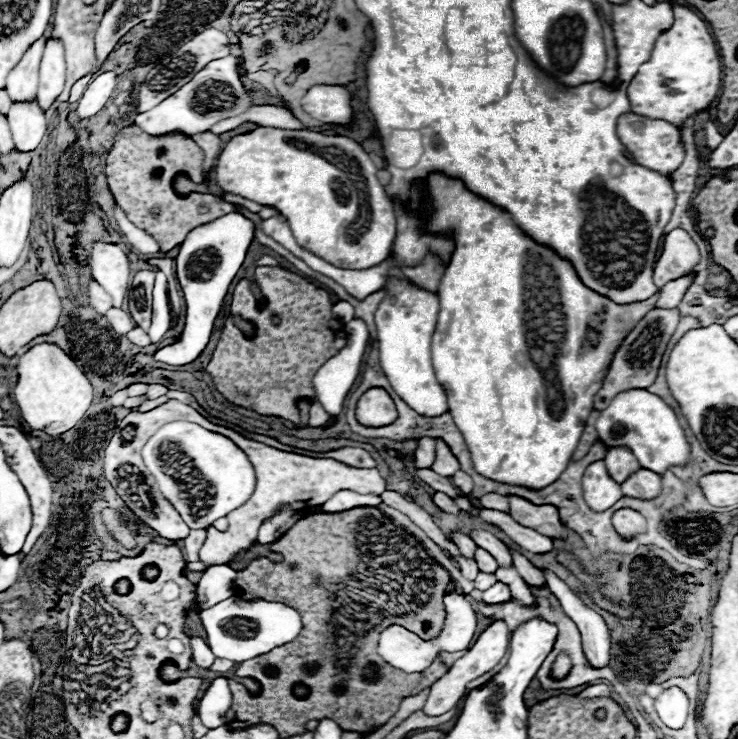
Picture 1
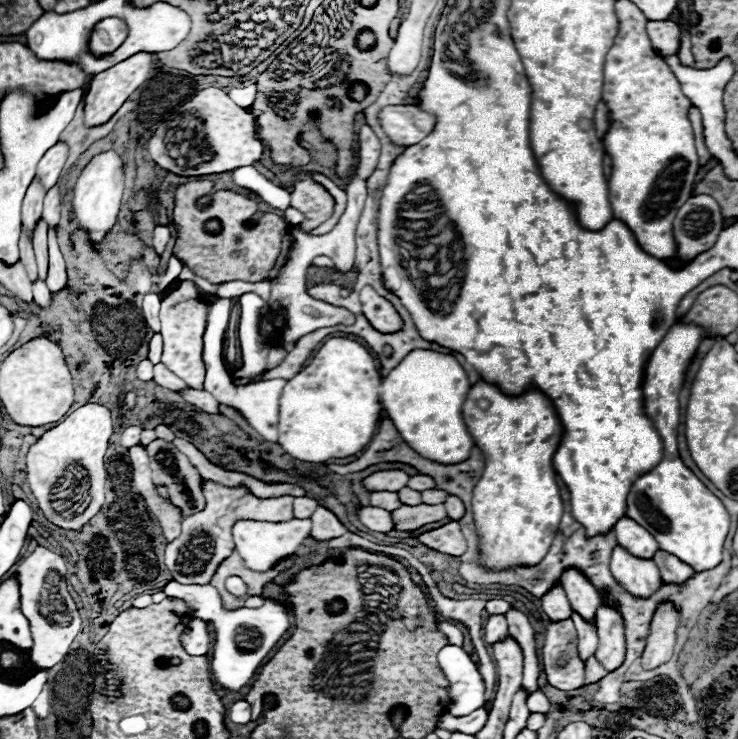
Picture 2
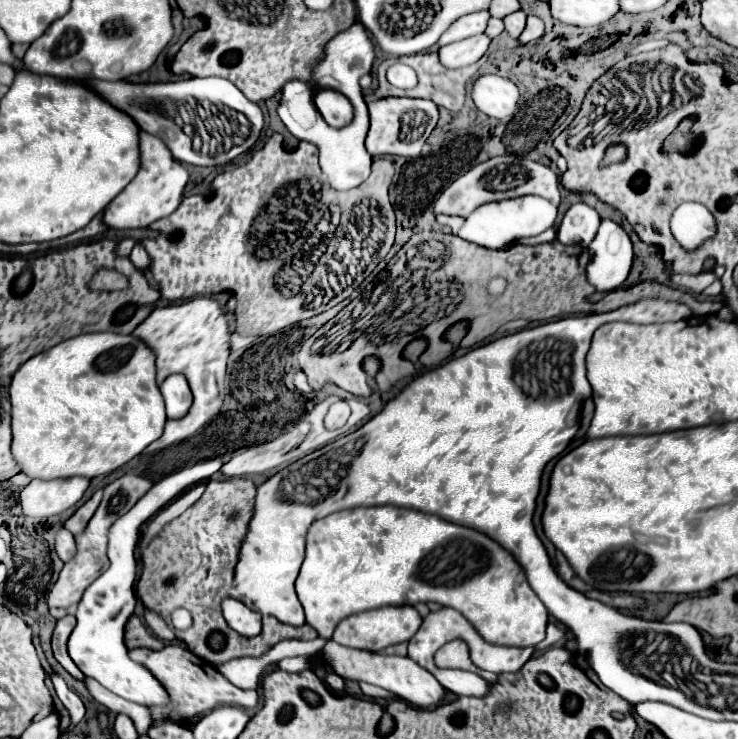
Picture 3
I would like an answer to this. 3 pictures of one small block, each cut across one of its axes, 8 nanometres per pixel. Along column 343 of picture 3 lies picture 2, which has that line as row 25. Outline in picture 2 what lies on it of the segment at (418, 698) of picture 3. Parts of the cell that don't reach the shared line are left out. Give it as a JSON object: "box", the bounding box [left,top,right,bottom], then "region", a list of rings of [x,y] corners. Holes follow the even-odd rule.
{"box":[646,20,680,56],"region":[[[664,20],[664,22],[646,22],[646,32],[650,36],[652,48],[660,54],[660,56],[668,56],[668,54],[676,54],[680,48],[680,28],[676,22],[672,20]]]}

